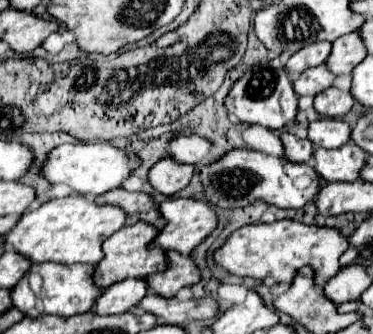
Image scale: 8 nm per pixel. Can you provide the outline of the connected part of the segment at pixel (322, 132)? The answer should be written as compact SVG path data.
M319 119L309 125L309 139L315 143L315 147L337 149L349 143L349 135L351 127L341 119Z

